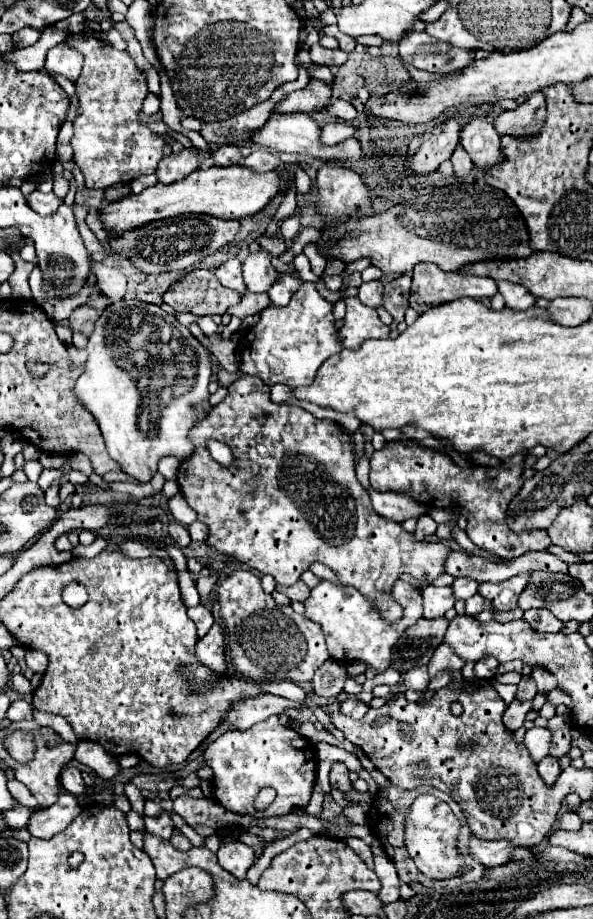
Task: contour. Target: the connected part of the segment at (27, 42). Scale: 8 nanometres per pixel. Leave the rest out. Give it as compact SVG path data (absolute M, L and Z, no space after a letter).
M29 27L23 28L12 35L14 42L19 47L28 47L38 41L41 32Z

